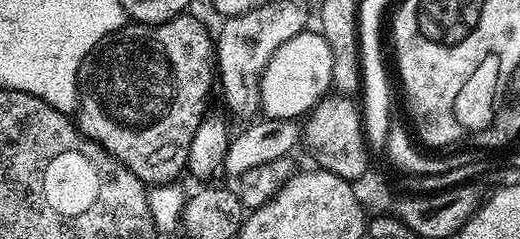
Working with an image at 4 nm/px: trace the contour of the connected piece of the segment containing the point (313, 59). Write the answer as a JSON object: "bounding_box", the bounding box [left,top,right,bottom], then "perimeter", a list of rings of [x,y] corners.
{"bounding_box":[261,28,333,119],"perimeter":[[[307,28],[280,46],[261,76],[261,113],[267,119],[299,119],[313,111],[315,105],[333,87],[331,47],[319,31]]]}

